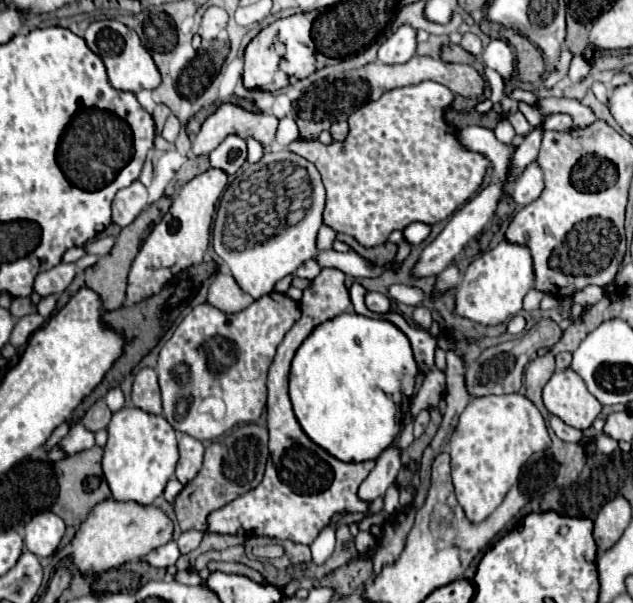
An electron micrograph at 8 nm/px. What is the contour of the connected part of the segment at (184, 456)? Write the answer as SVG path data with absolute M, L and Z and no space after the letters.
M183 435L179 439L179 463L177 463L177 471L175 471L175 477L187 485L201 469L201 463L203 463L203 443L195 437L189 437L189 435Z

